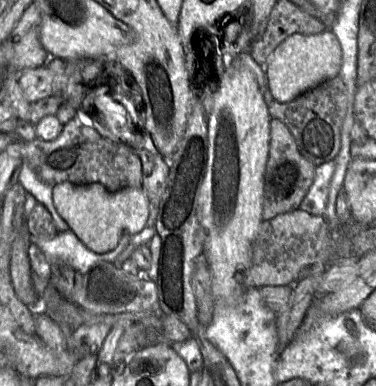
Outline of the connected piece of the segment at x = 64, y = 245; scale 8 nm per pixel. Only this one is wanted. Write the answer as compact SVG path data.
M71 230L59 232L52 239L30 235L30 243L45 254L50 264L66 264L85 275L101 261L114 263L128 246L132 236L124 235L115 249L104 254L89 250Z

